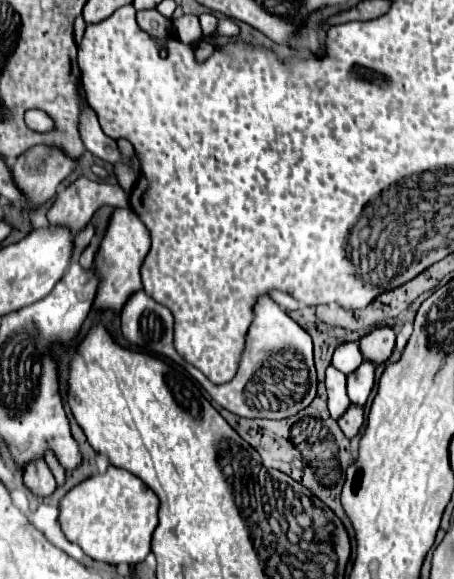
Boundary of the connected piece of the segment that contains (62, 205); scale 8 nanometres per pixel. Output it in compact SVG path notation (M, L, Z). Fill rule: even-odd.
M78 177L56 195L46 217L50 225L64 225L72 231L80 231L102 205L130 207L130 199L124 189L116 189L112 183L98 183Z

